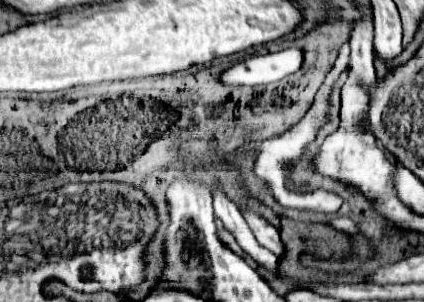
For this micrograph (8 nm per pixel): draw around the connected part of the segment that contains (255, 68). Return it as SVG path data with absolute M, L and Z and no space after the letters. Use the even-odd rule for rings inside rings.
M288 47L276 53L266 53L266 55L256 55L248 57L244 61L234 63L220 75L220 83L224 85L246 85L246 87L256 87L256 85L268 85L276 83L292 73L296 73L302 65L302 51L296 47Z

